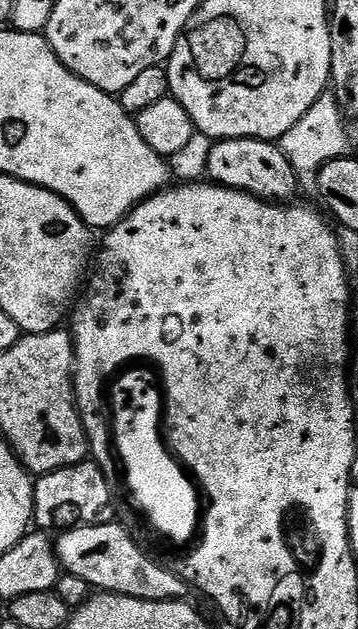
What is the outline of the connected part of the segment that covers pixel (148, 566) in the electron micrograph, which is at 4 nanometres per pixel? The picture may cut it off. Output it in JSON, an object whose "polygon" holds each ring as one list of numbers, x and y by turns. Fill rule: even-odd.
{"polygon":[[93,522,82,524,74,528,61,531,55,537,56,553,60,559,60,567,64,572,74,574,86,582,89,589,99,590,104,594,114,596,129,596,139,600,178,600,183,601,187,592,190,592,189,585,185,584,178,574,174,574,164,567,157,560,153,560,147,551,136,545,136,540,120,524,104,524,105,522]]}

